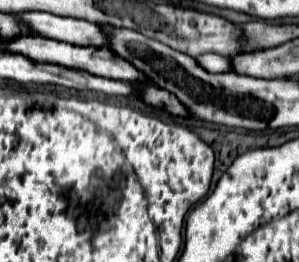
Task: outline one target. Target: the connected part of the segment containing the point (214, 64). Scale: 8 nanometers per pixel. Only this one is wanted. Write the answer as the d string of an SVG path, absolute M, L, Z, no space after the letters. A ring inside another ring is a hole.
M202 55L198 57L198 63L202 63L206 71L230 71L230 59L220 55Z

